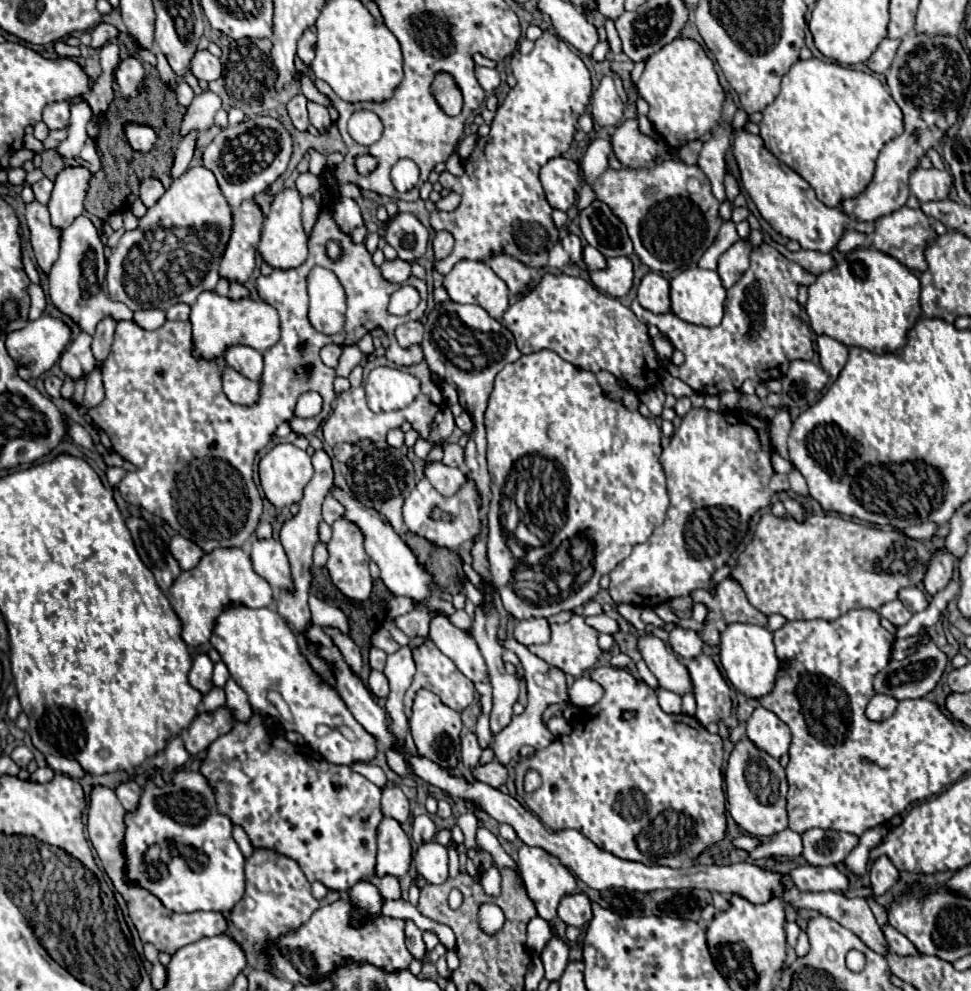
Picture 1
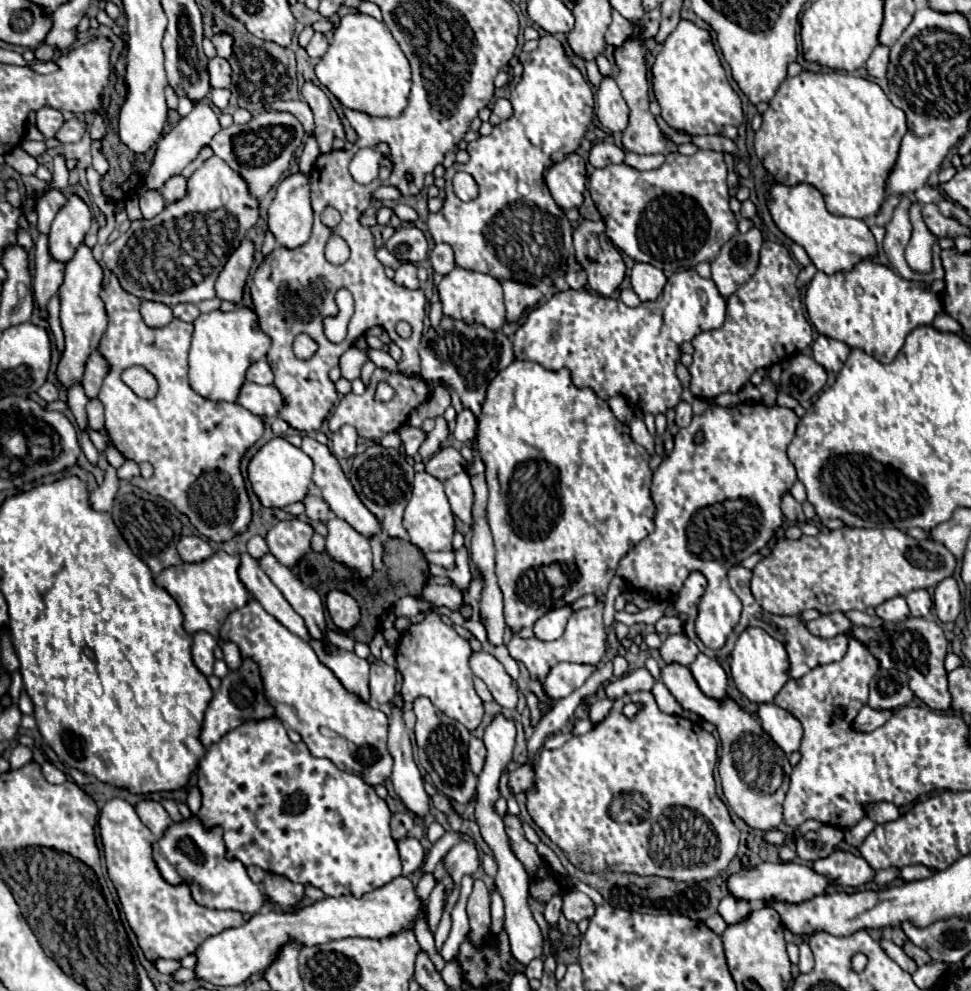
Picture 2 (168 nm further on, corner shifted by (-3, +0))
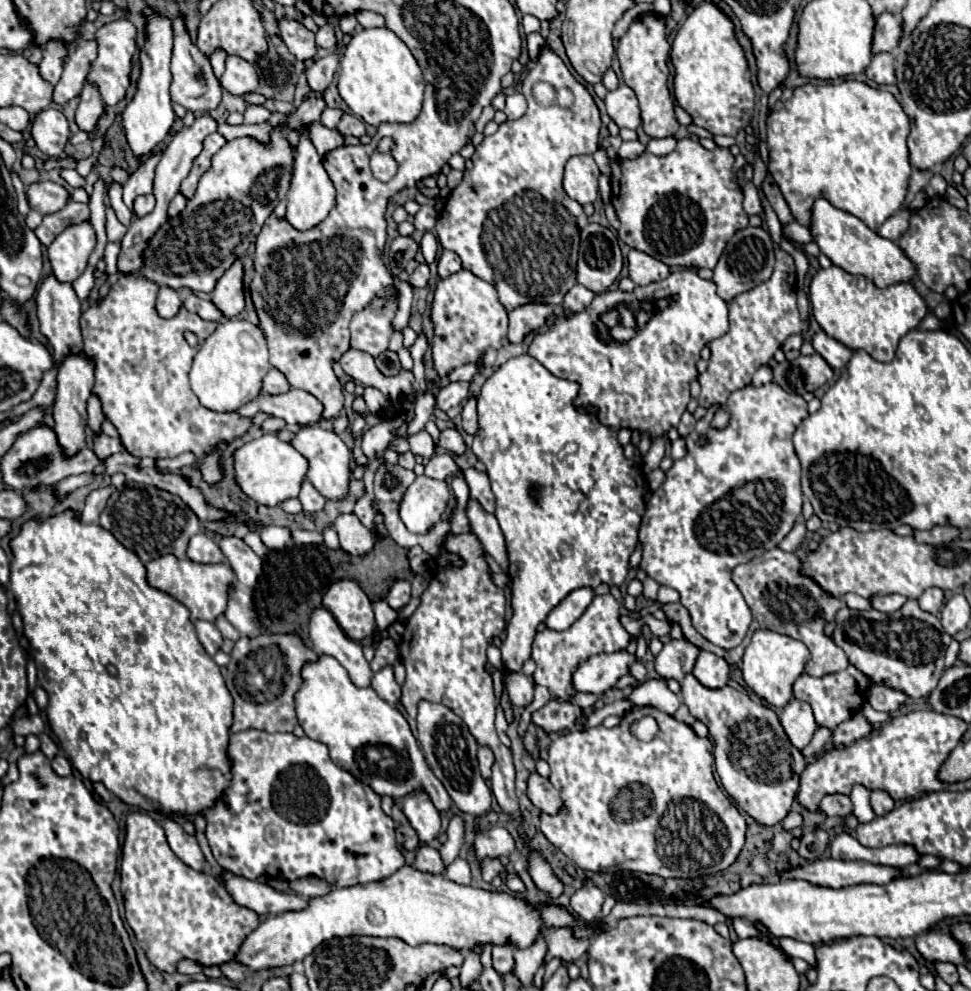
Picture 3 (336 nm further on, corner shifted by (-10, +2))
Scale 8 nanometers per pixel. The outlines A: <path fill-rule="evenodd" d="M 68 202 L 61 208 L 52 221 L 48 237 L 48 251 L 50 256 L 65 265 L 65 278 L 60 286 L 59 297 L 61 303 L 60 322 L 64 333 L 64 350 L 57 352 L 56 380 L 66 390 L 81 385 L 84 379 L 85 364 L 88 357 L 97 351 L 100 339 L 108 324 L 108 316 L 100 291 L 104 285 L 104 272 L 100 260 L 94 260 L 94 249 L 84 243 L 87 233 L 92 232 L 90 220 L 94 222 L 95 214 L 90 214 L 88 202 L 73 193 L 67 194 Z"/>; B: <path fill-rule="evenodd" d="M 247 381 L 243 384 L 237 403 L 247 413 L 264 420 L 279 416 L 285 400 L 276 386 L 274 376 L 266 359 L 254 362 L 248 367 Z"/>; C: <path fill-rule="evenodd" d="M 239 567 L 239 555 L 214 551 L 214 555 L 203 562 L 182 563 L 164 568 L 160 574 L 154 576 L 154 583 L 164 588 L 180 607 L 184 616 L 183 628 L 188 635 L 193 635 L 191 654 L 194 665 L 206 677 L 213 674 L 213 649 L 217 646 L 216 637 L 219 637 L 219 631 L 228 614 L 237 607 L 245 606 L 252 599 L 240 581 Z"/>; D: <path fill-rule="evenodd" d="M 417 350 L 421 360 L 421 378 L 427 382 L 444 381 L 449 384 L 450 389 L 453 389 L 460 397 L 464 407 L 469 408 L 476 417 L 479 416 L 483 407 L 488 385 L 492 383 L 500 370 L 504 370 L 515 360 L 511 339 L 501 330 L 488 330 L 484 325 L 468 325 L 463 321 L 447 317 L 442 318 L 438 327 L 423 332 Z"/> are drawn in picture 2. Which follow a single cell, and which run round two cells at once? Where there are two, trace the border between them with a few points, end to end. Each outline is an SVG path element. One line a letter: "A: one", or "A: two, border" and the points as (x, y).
A: two, border (83, 243), (73, 254), (64, 264)
B: two, border (246, 381), (259, 383), (272, 385)
C: two, border (193, 635), (197, 631), (203, 630), (215, 637)
D: one

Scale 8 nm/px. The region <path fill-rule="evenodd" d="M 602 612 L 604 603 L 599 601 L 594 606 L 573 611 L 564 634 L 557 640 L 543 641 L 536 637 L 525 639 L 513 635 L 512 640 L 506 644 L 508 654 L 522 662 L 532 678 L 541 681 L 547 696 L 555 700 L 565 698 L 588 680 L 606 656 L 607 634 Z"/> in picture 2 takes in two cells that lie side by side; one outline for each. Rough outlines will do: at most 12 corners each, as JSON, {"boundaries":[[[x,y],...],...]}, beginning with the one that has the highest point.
{"boundaries":[[[604,603],[573,611],[557,640],[513,635],[508,654],[545,680],[558,663],[599,666]],[[558,663],[541,681],[555,700],[580,688],[597,667]]]}

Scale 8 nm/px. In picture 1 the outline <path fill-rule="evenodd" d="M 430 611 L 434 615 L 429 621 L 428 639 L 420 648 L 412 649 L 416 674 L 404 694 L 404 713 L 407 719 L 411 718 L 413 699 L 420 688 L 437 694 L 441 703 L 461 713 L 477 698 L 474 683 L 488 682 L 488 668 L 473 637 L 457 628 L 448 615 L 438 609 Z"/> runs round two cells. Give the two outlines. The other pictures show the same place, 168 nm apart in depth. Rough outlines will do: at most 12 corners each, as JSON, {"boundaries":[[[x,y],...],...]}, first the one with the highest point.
{"boundaries":[[[430,610],[428,639],[466,679],[488,682],[473,637]],[[431,640],[412,649],[416,674],[404,694],[411,718],[420,688],[460,713],[477,698],[474,683]]]}

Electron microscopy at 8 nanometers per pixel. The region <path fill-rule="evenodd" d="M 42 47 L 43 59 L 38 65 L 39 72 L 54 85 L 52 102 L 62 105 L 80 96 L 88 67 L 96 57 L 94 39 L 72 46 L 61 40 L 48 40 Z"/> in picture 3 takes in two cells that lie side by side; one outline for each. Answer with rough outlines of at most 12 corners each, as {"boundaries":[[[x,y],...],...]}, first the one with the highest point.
{"boundaries":[[[94,39],[69,48],[52,102],[80,96],[96,57]],[[61,40],[42,44],[39,72],[56,85],[71,46]]]}

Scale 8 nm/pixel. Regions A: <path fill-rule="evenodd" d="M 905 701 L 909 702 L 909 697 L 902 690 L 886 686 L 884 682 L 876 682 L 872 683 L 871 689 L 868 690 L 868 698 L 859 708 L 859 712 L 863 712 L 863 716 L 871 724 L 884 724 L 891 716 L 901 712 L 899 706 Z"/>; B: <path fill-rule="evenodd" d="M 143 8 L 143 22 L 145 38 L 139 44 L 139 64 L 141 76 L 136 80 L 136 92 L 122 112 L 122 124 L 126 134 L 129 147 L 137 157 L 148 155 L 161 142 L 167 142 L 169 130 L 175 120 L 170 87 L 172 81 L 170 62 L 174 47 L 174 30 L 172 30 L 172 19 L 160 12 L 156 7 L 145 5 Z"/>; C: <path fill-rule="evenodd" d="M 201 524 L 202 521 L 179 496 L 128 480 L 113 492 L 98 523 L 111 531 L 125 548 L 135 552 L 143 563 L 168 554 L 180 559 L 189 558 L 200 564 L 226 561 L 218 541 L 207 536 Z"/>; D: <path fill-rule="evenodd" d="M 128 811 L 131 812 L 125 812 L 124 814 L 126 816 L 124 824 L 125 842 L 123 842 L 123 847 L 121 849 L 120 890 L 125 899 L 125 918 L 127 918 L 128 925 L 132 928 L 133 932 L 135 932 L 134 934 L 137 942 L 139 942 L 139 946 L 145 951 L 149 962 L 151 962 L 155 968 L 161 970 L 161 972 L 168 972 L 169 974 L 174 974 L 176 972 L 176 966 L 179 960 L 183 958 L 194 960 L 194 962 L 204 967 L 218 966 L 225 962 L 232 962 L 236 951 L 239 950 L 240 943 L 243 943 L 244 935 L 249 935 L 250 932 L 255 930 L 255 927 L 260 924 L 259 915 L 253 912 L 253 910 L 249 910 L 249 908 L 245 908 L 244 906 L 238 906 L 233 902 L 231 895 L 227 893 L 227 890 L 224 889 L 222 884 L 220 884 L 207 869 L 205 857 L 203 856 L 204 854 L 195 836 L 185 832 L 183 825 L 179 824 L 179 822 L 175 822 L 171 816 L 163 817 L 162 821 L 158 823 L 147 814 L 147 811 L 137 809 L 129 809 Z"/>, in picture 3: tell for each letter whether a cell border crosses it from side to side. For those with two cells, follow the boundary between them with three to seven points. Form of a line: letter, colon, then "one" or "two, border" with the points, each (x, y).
A: two, border (866, 701), (875, 709), (885, 711), (891, 715)
B: one
C: two, border (202, 530), (195, 533), (188, 541), (185, 550), (186, 557)
D: two, border (160, 823), (170, 849), (180, 859), (197, 870), (207, 869)

